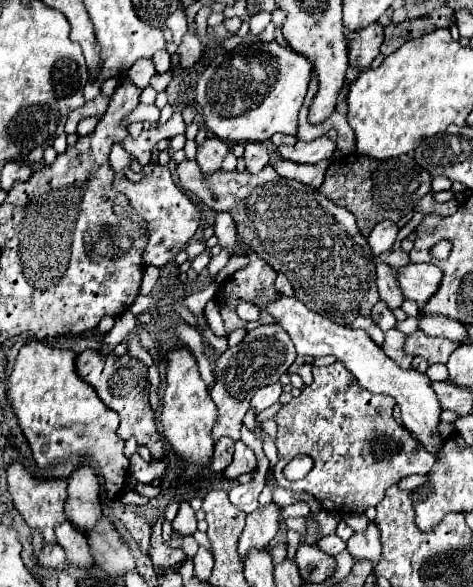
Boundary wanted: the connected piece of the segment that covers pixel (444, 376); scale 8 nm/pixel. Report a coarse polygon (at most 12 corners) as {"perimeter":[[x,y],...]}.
{"perimeter":[[434,364],[426,370],[432,382],[448,380],[444,364]]}

